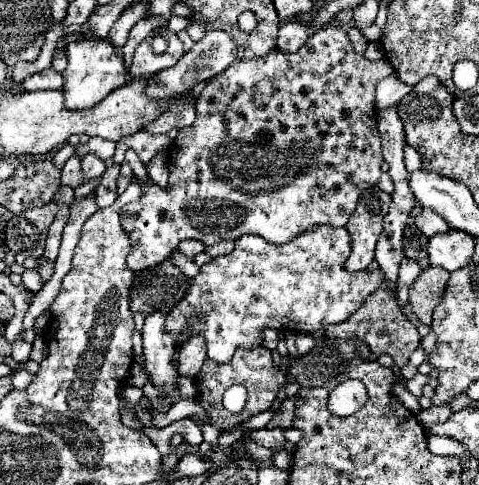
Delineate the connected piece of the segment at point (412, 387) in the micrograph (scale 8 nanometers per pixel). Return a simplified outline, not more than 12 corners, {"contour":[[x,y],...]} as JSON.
{"contour":[[416,373],[406,381],[414,397],[422,395],[422,387],[430,381],[430,375]]}

